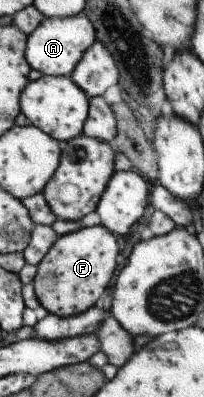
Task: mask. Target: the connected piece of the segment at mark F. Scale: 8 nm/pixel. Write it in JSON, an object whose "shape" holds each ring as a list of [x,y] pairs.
{"shape":[[[101,225],[59,237],[37,265],[33,285],[40,305],[49,314],[61,318],[83,314],[93,308],[96,300],[109,288],[118,254],[118,240]]]}

